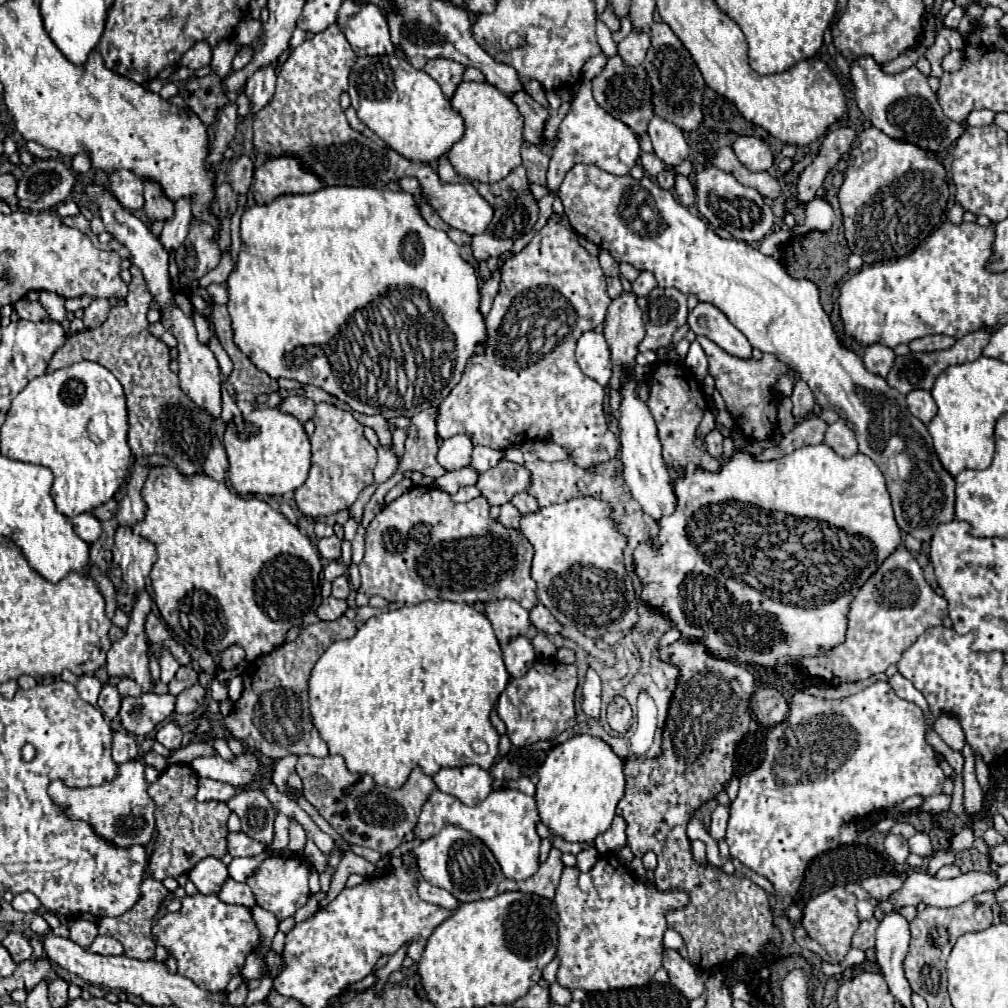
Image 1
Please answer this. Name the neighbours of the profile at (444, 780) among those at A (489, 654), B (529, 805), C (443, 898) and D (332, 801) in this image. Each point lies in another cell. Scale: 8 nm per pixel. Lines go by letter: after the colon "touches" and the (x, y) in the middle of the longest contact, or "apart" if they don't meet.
A: touches (460, 766)
B: touches (462, 801)
C: apart
D: touches (433, 782)

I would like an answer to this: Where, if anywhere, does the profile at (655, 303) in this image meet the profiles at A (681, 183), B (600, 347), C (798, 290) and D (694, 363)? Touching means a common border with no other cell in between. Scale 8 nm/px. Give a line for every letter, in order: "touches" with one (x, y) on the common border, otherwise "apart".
A: apart
B: apart
C: touches (673, 287)
D: apart

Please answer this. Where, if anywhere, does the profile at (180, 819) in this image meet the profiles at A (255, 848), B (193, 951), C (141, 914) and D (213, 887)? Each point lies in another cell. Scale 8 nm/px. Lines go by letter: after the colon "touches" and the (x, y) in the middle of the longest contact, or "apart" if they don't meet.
A: touches (227, 842)
B: apart
C: touches (156, 879)
D: touches (202, 859)

